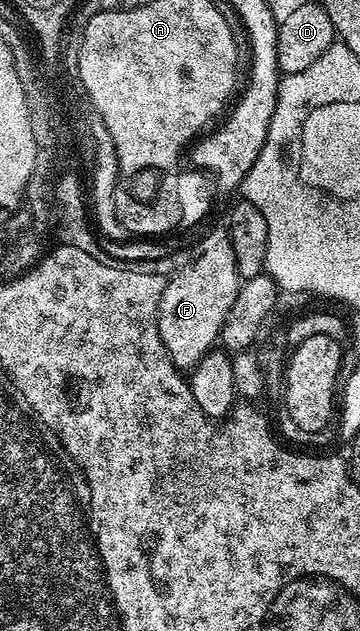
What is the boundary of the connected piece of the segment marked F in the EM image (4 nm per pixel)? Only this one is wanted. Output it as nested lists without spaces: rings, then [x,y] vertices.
[[[224,228],[213,229],[193,249],[193,262],[189,269],[178,268],[166,280],[165,290],[157,308],[157,326],[159,339],[163,339],[163,347],[167,347],[167,355],[182,371],[192,371],[203,355],[218,344],[221,328],[227,319],[227,311],[231,311],[231,303],[235,303],[235,295],[239,291],[242,280],[235,267],[235,247],[231,247],[231,239]]]

